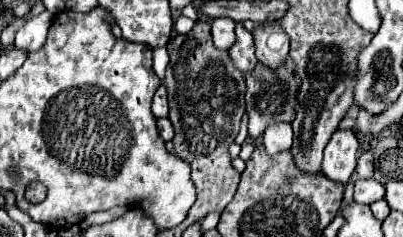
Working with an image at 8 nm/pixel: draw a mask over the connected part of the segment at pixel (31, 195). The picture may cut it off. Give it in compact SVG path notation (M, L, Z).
M31 182L31 186L27 186L27 190L25 190L25 198L29 202L41 202L45 198L45 194L47 194L47 190L41 182Z

